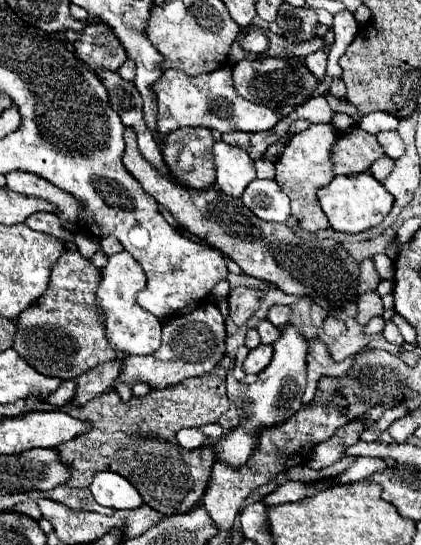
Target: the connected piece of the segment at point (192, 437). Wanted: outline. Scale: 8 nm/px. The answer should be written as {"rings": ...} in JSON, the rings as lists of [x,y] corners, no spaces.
{"rings":[[[180,429],[176,437],[184,449],[198,449],[208,441],[208,435],[204,435],[200,429]]]}

